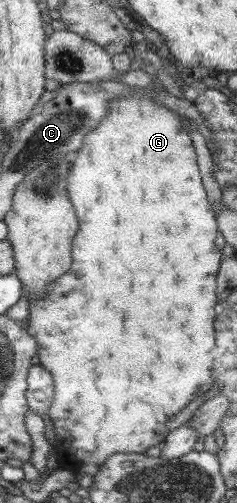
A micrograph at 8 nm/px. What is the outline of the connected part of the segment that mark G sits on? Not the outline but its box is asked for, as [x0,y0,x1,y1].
[28,88,219,477]

